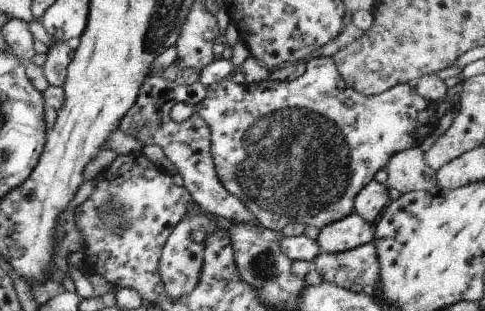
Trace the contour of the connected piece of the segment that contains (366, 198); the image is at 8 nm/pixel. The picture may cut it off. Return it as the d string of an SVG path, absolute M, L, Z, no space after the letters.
M371 179L357 194L352 202L352 210L365 222L372 224L382 210L389 204L388 187Z

